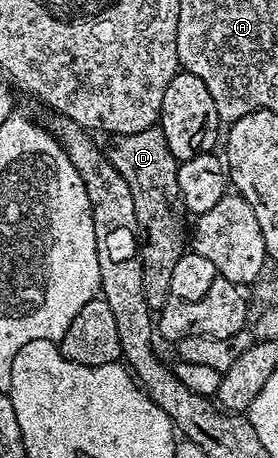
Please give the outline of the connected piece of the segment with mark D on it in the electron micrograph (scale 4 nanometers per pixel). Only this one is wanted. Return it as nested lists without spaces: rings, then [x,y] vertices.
[[[159,126],[147,128],[138,134],[116,136],[114,142],[116,152],[108,152],[108,161],[114,170],[118,170],[118,174],[122,174],[122,178],[126,178],[134,198],[134,214],[138,214],[142,237],[138,259],[144,267],[144,297],[149,308],[159,310],[172,294],[170,278],[174,274],[174,266],[178,266],[178,258],[182,258],[186,251],[186,209],[178,186],[178,162],[174,154],[170,154],[166,134],[162,134]]]

